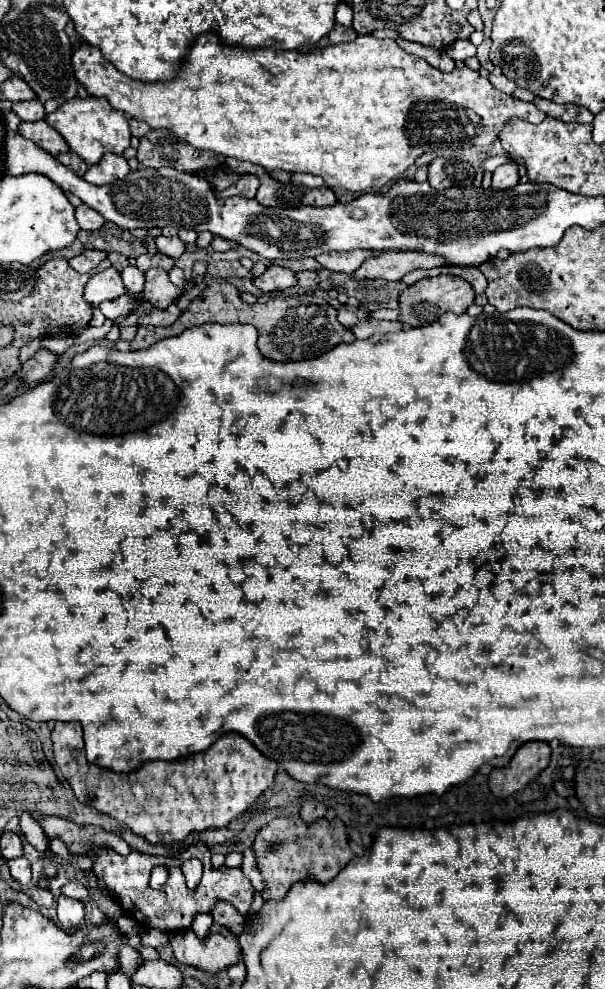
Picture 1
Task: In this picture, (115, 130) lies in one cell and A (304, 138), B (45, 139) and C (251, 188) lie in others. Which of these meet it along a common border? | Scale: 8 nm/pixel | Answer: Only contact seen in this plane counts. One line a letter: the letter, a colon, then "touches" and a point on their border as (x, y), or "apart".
A: touches (110, 104)
B: touches (58, 132)
C: apart

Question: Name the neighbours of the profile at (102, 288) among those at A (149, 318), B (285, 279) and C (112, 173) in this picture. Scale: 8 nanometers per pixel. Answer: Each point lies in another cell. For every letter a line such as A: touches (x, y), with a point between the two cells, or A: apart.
A: apart
B: apart
C: apart

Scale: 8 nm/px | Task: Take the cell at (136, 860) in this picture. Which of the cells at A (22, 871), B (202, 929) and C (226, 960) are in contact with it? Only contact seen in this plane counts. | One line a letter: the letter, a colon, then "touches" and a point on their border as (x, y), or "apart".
A: apart
B: touches (196, 915)
C: touches (180, 930)

